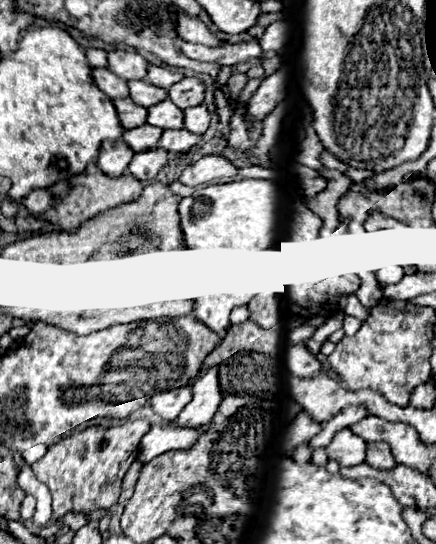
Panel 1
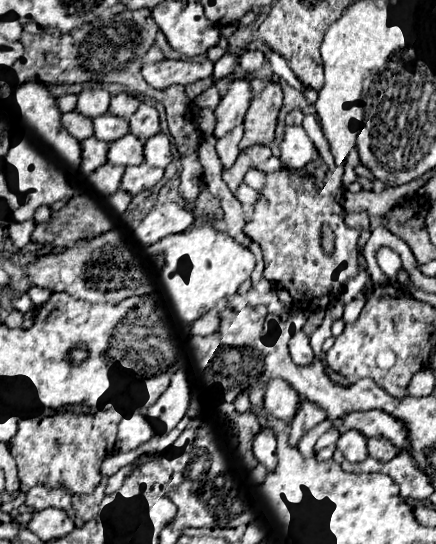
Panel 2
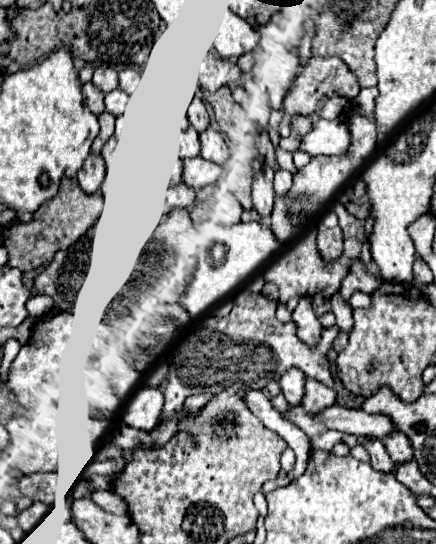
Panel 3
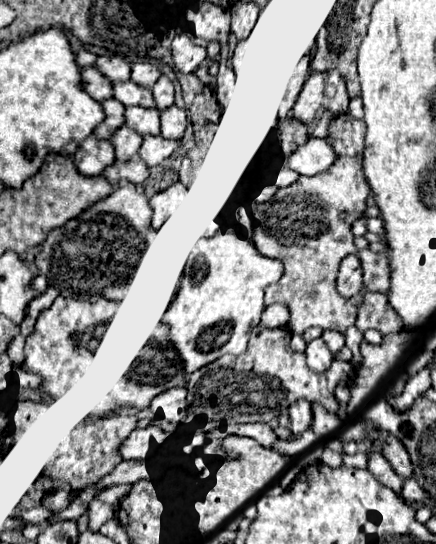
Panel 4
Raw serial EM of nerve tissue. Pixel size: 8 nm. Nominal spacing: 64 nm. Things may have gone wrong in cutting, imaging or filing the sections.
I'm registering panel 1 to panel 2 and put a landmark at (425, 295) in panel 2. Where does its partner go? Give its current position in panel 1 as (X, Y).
(431, 309)

